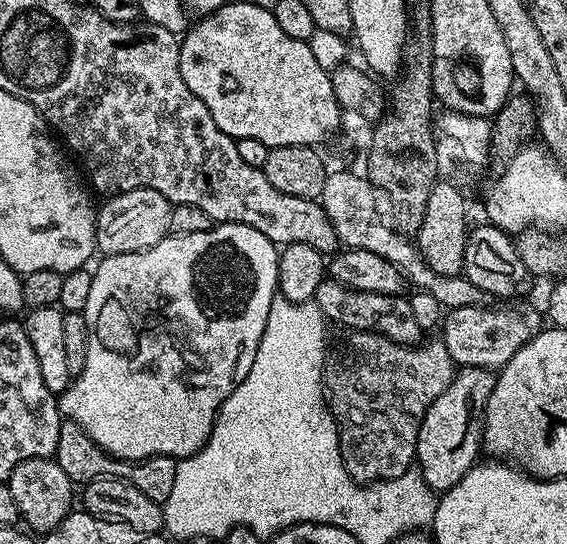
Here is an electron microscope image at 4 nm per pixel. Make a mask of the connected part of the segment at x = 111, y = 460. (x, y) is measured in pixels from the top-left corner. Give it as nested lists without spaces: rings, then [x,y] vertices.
[[[63,420],[60,427],[60,439],[56,439],[56,451],[53,460],[64,467],[64,475],[72,483],[89,483],[101,477],[115,477],[121,481],[132,483],[148,499],[159,503],[165,503],[168,494],[172,492],[176,480],[176,467],[178,461],[173,457],[149,457],[146,461],[122,461],[119,457],[111,457],[94,442],[74,421]]]

